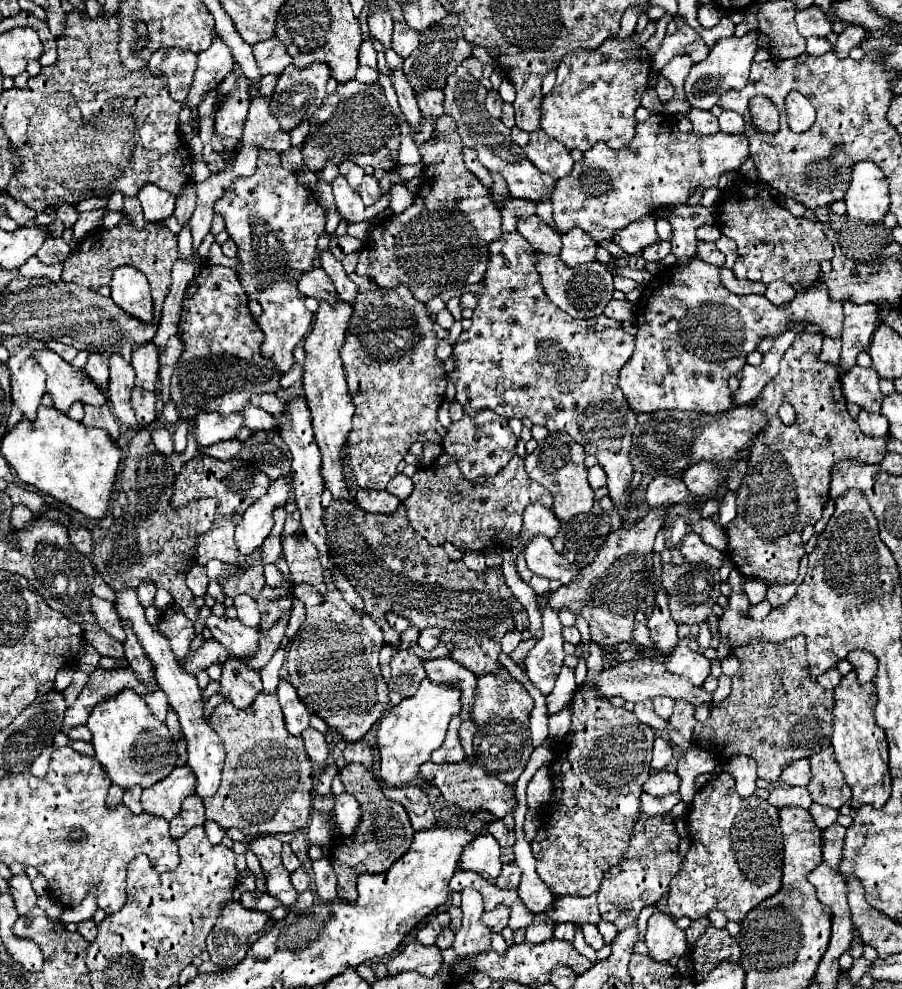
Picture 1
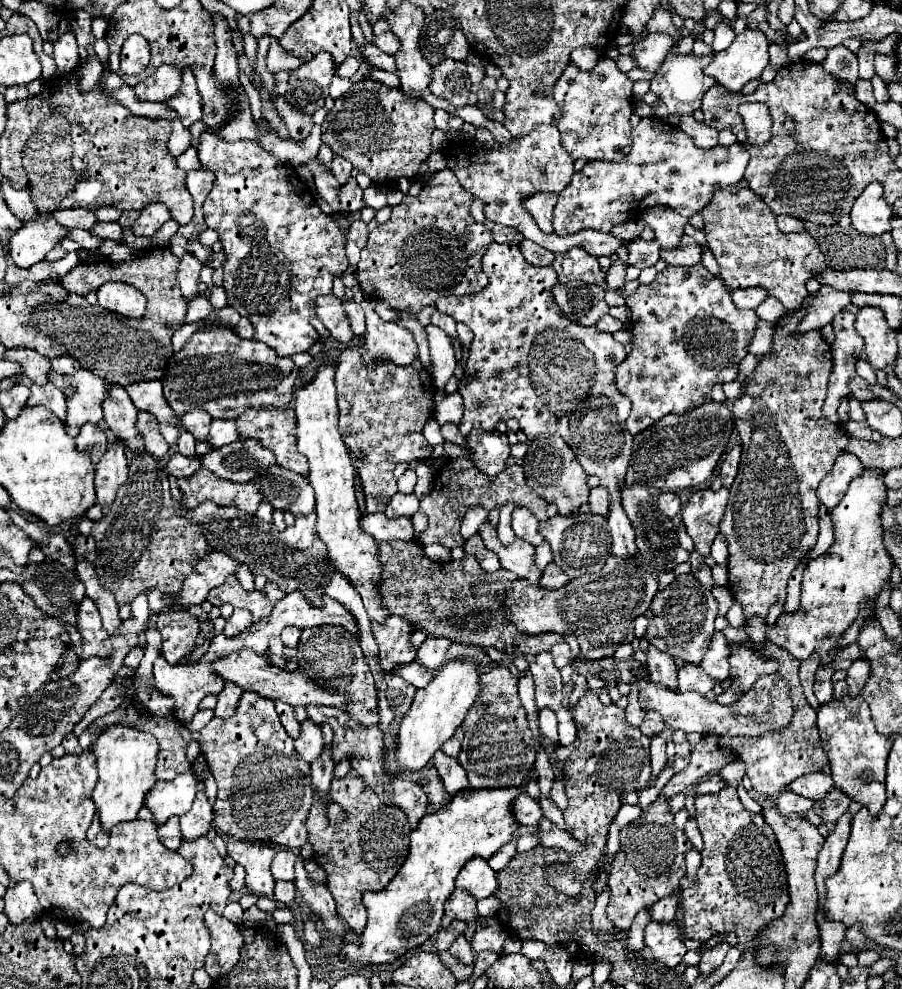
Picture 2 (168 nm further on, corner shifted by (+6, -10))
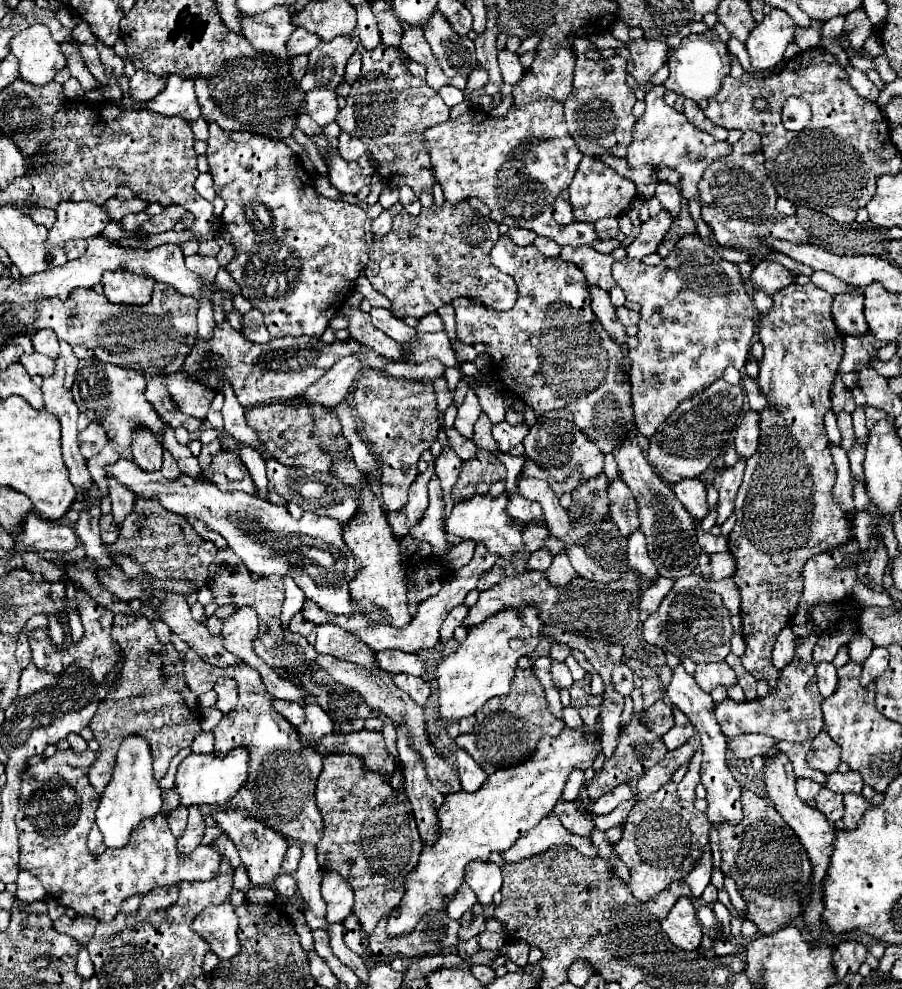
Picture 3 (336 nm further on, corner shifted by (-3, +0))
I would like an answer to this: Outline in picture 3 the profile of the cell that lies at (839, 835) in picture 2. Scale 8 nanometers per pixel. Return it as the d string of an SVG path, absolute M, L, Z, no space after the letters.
M844 794L844 818L842 822L846 824L846 830L856 828L858 820L862 814L872 808L872 804L862 796L862 794Z

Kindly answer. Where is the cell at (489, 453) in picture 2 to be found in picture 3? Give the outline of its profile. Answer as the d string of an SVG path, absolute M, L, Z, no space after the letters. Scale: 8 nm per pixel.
M500 422L500 424L492 426L492 436L500 444L500 450L508 452L510 448L514 448L516 444L520 444L524 440L524 436L528 434L528 430L530 428L524 422L516 424L516 426L510 426L508 422Z

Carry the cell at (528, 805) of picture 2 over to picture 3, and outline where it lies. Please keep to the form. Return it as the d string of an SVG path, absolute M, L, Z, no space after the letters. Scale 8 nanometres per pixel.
M560 802L560 804L556 804L556 808L552 812L562 820L564 828L570 830L572 834L590 838L592 830L596 828L594 822L592 822L592 816L582 812L582 810L578 810L574 802Z

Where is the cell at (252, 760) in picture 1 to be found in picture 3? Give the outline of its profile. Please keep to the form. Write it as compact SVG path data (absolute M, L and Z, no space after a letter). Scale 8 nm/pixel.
M192 650L184 654L184 674L190 690L200 696L213 689L216 680L228 676L238 684L238 698L242 700L236 708L222 716L220 724L214 728L216 734L216 752L226 752L228 748L236 748L238 744L248 744L248 752L252 752L250 764L250 780L244 786L244 792L238 792L228 804L238 810L246 810L252 818L268 824L272 830L284 834L296 844L316 844L322 838L322 816L316 808L316 780L322 768L322 756L312 752L312 748L300 742L298 732L278 714L272 712L272 696L264 692L264 684L260 684L260 674L246 664L222 668L212 666L200 660L200 656Z

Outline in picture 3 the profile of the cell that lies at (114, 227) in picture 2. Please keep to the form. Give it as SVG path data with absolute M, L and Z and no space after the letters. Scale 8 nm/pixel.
M146 212L128 214L128 216L122 218L122 228L124 228L126 232L136 232L136 230L140 230L140 226L142 226L146 220L150 220L150 214L146 214Z

